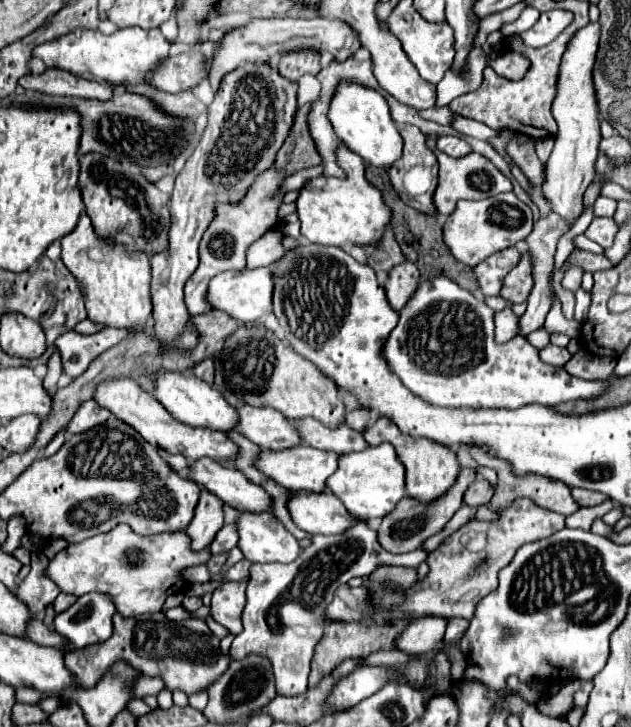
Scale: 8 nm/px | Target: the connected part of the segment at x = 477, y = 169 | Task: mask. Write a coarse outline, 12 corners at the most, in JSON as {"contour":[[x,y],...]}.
{"contour":[[427,144],[440,164],[438,214],[456,202],[512,190],[512,182],[482,154],[462,158]]}

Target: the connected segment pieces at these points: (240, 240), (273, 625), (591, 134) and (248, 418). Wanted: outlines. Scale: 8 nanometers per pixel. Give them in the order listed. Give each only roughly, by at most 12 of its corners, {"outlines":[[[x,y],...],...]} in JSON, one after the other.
{"outlines":[[[286,170],[258,174],[222,202],[184,286],[190,316],[210,312],[206,286],[243,270],[250,244],[278,226]],[[364,520],[252,564],[230,656],[268,658],[276,694],[308,690],[334,590],[390,554]],[[598,22],[568,42],[542,194],[580,216],[596,178]],[[242,404],[236,430],[264,450],[302,444],[278,410]]]}

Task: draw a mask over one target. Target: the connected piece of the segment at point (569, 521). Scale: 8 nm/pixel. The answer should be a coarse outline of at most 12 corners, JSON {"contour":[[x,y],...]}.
{"contour":[[612,500],[580,508],[566,518],[566,528],[590,530],[596,518],[614,508]]}

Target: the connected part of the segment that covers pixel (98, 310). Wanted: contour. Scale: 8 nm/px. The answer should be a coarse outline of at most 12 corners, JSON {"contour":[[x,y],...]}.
{"contour":[[82,212],[62,262],[90,322],[148,328],[150,258],[100,240]]}

